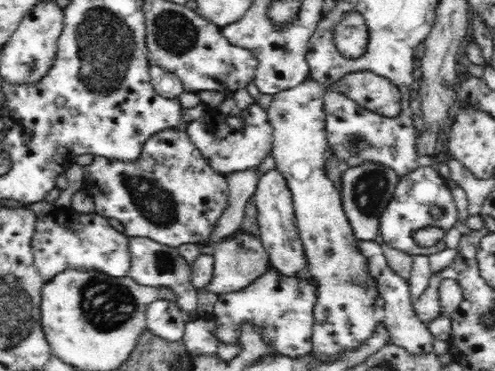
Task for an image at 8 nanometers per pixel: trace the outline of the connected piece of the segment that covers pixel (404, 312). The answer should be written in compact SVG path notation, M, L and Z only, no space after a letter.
M360 240L356 243L356 249L358 249L362 257L365 258L366 274L374 282L377 296L385 301L384 321L385 324L387 324L387 328L391 330L393 343L403 348L407 348L407 350L411 352L433 351L434 337L432 336L432 333L429 332L428 328L421 324L416 317L414 317L412 309L415 301L411 299L411 296L409 295L407 280L399 277L394 271L391 271L379 244L374 241Z

